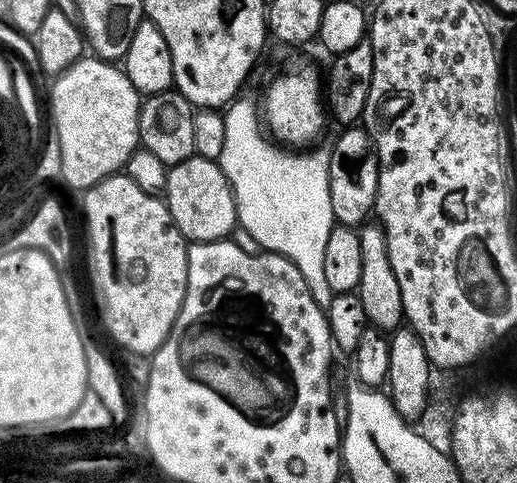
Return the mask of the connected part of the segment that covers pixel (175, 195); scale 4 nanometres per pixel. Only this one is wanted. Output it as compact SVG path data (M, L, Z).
M193 156L171 167L163 197L174 224L189 243L221 241L237 225L236 201L219 161Z

